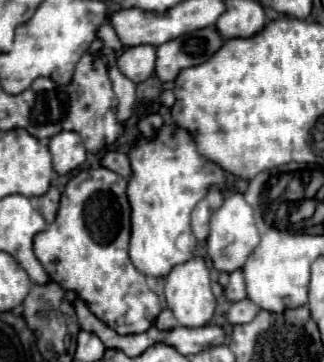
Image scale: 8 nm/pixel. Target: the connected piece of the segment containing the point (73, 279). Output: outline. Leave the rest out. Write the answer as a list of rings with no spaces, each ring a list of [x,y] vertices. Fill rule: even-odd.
[[[90,167],[66,185],[56,221],[36,235],[34,253],[52,281],[62,289],[76,291],[110,329],[120,335],[132,335],[148,331],[162,309],[156,293],[148,289],[146,277],[130,261],[128,241],[130,203],[126,181],[106,167]]]

